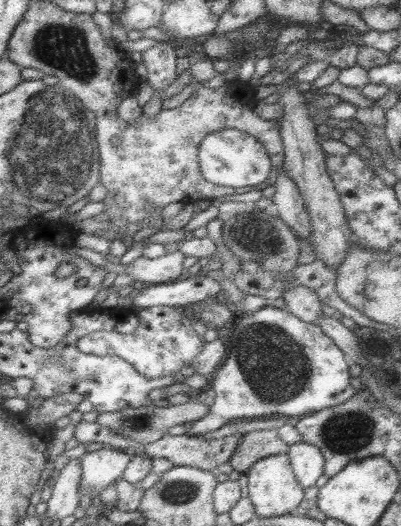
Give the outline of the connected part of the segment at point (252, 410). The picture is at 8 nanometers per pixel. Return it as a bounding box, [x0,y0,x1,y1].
[187,302,358,435]

